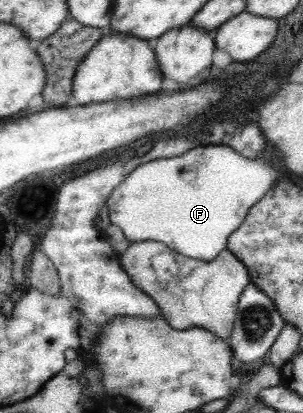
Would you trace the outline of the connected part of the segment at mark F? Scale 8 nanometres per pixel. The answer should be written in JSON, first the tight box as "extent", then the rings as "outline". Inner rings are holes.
{"extent":[106,146,279,261],"outline":[[[199,146],[177,158],[163,158],[137,166],[123,178],[106,201],[108,217],[110,224],[120,228],[123,236],[131,243],[160,242],[183,256],[210,261],[226,248],[230,234],[242,224],[251,206],[257,204],[277,184],[279,177],[277,169],[227,146]]]}

